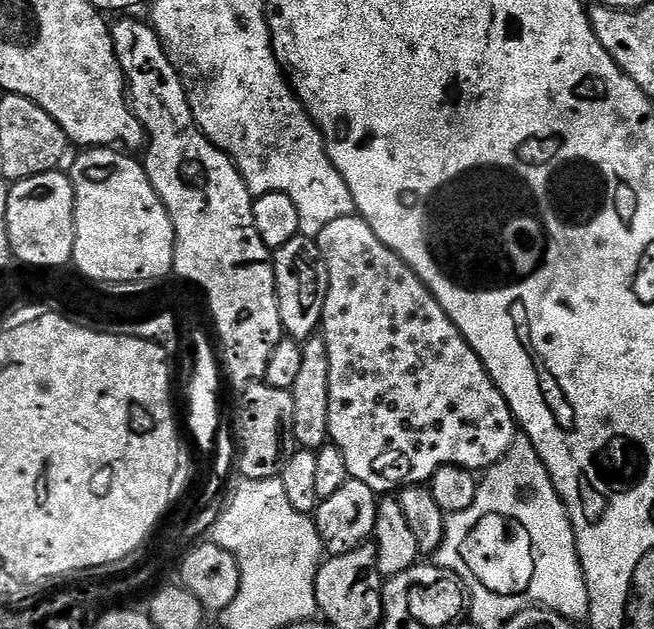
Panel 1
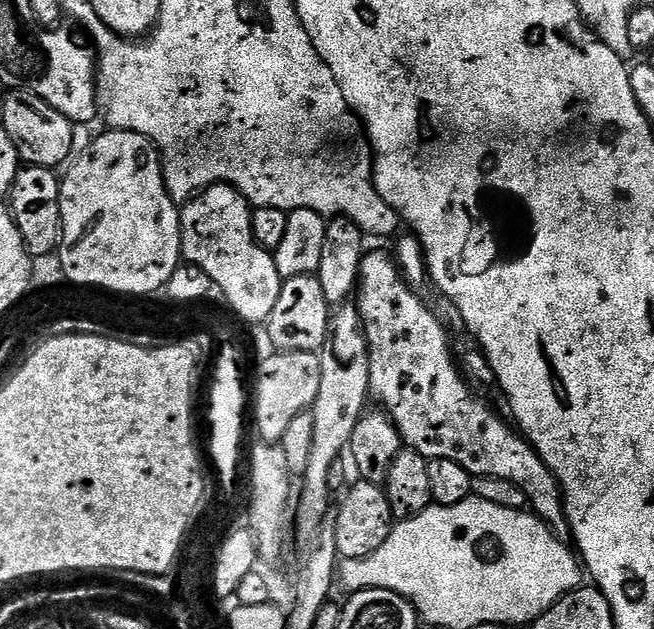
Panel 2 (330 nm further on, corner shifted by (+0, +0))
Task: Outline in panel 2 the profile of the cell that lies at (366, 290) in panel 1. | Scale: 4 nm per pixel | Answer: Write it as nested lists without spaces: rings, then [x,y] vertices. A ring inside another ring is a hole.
[[[365,251],[360,266],[360,280],[356,283],[354,303],[364,327],[364,337],[368,343],[370,358],[369,393],[380,399],[379,407],[388,413],[394,426],[400,431],[401,441],[407,447],[422,454],[426,459],[450,458],[466,466],[474,478],[493,476],[520,488],[529,500],[531,511],[535,512],[557,536],[569,535],[568,519],[564,513],[564,501],[556,475],[542,462],[542,458],[532,445],[507,419],[503,420],[480,396],[472,396],[469,381],[458,367],[458,360],[452,357],[452,344],[444,324],[424,305],[419,291],[413,290],[408,281],[400,274],[395,259],[384,252]]]

